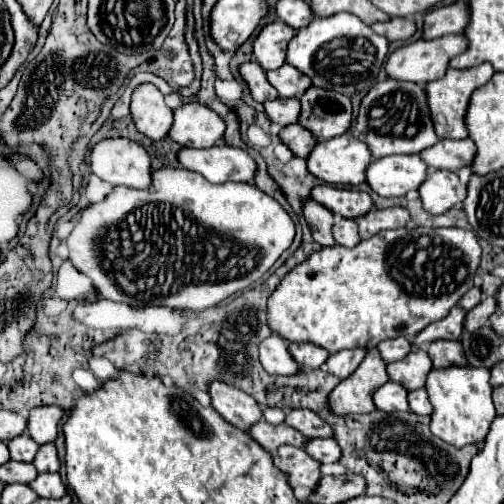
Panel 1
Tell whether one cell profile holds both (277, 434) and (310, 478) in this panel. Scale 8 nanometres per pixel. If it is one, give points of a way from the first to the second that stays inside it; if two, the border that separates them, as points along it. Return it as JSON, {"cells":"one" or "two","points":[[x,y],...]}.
{"cells":"two","points":[[274,456],[277,454],[278,448],[281,447],[281,445],[287,444],[294,445],[295,447],[304,448]]}

